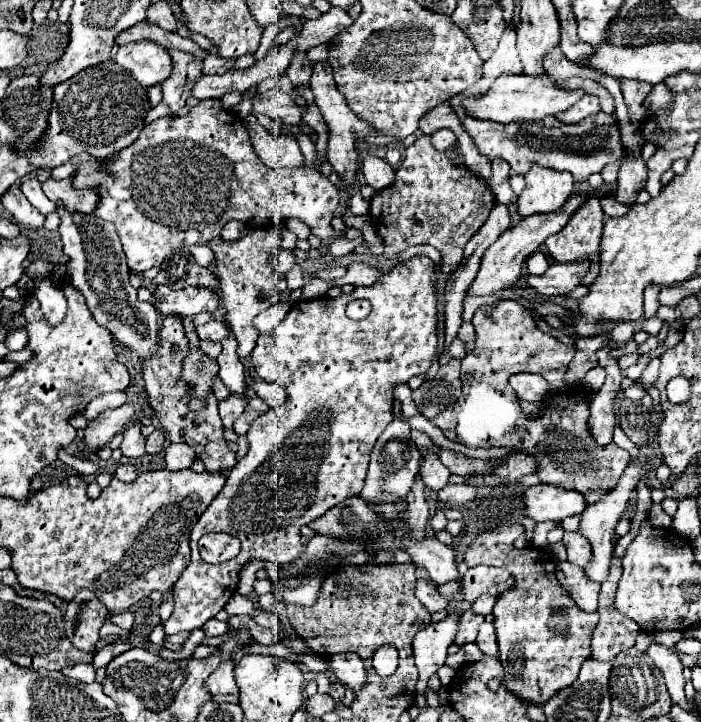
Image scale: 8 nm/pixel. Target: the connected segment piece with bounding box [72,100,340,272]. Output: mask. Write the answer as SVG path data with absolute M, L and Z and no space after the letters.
M202 100L190 108L186 116L158 118L150 122L132 146L106 158L104 164L106 166L100 168L100 162L82 162L72 174L72 186L78 190L92 188L98 192L100 200L94 208L94 216L116 224L124 254L128 258L128 268L132 272L146 272L152 266L160 266L162 260L176 248L208 244L218 238L218 230L222 230L222 226L230 220L262 228L272 222L282 226L288 218L300 218L314 236L322 240L336 238L330 220L338 208L340 190L330 184L326 176L308 166L296 168L296 178L288 178L282 170L266 168L254 152L244 120L224 110L220 100Z

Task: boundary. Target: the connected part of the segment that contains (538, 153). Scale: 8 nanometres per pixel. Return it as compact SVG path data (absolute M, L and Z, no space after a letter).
M468 118L462 120L462 128L470 134L482 156L486 156L488 160L500 158L510 164L512 172L522 176L530 170L530 164L542 164L544 168L572 172L574 180L586 180L590 174L602 172L606 164L622 158L620 132L614 126L606 126L606 132L570 136L560 128L546 128L542 122L512 122L508 126L502 126L498 122Z

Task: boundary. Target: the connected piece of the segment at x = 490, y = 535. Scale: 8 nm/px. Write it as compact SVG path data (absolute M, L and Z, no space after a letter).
M504 523L492 532L484 532L468 548L464 560L470 566L488 564L508 568L514 574L516 588L504 592L492 612L504 666L502 686L514 692L518 700L542 706L578 678L582 662L590 658L590 636L598 626L598 614L588 614L576 606L556 580L550 554L538 548L514 548L514 540L523 531L521 524Z

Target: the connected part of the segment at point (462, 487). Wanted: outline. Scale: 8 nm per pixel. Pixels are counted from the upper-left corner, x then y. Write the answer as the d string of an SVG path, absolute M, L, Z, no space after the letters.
M448 484L438 492L438 500L444 502L448 508L460 508L476 498L476 488L470 484Z

